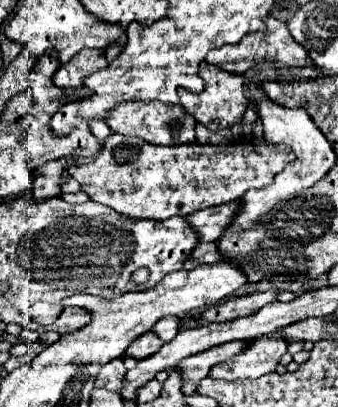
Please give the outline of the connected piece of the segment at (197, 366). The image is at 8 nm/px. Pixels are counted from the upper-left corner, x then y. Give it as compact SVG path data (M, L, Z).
M233 341L233 343L217 345L213 349L207 349L205 353L197 353L197 355L181 361L181 365L177 365L175 369L179 369L179 373L183 377L185 391L187 391L187 387L197 387L197 383L209 375L213 365L237 355L243 349L245 349L245 341Z

